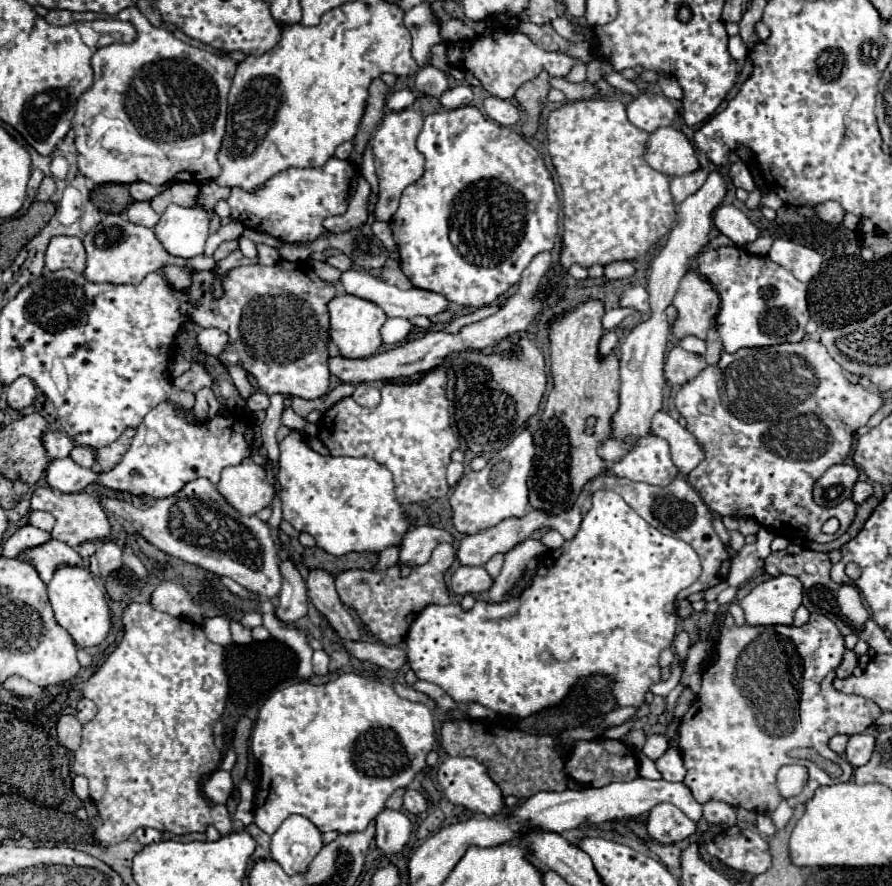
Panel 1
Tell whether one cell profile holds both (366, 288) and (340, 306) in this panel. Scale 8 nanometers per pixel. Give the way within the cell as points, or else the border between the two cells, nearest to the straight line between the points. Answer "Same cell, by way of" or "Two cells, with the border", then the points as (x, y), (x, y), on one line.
Two cells, with the border (342, 292), (375, 303), (375, 305), (381, 307), (388, 318)

